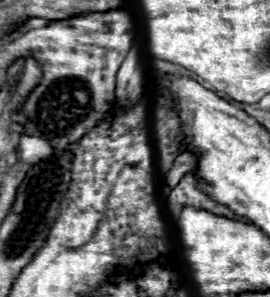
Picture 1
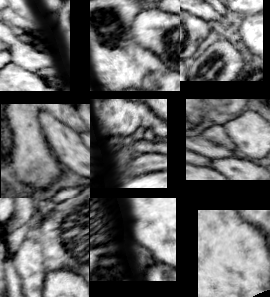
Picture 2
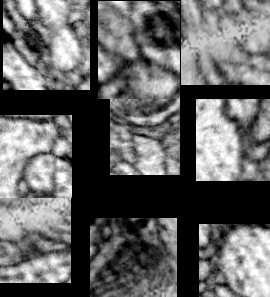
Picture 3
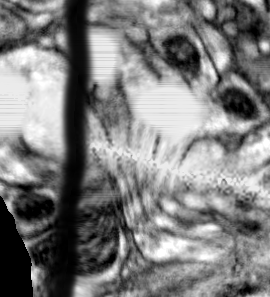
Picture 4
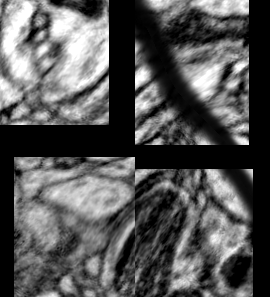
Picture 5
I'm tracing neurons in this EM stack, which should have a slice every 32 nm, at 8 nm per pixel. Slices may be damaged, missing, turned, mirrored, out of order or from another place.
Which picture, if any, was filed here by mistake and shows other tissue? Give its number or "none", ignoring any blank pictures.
1

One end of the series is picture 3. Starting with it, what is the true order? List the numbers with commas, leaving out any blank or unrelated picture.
3, 4, 5, 2

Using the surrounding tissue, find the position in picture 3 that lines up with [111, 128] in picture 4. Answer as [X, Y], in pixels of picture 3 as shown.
[7, 247]

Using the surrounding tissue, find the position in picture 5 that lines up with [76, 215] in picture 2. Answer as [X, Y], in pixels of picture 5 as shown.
[122, 277]

